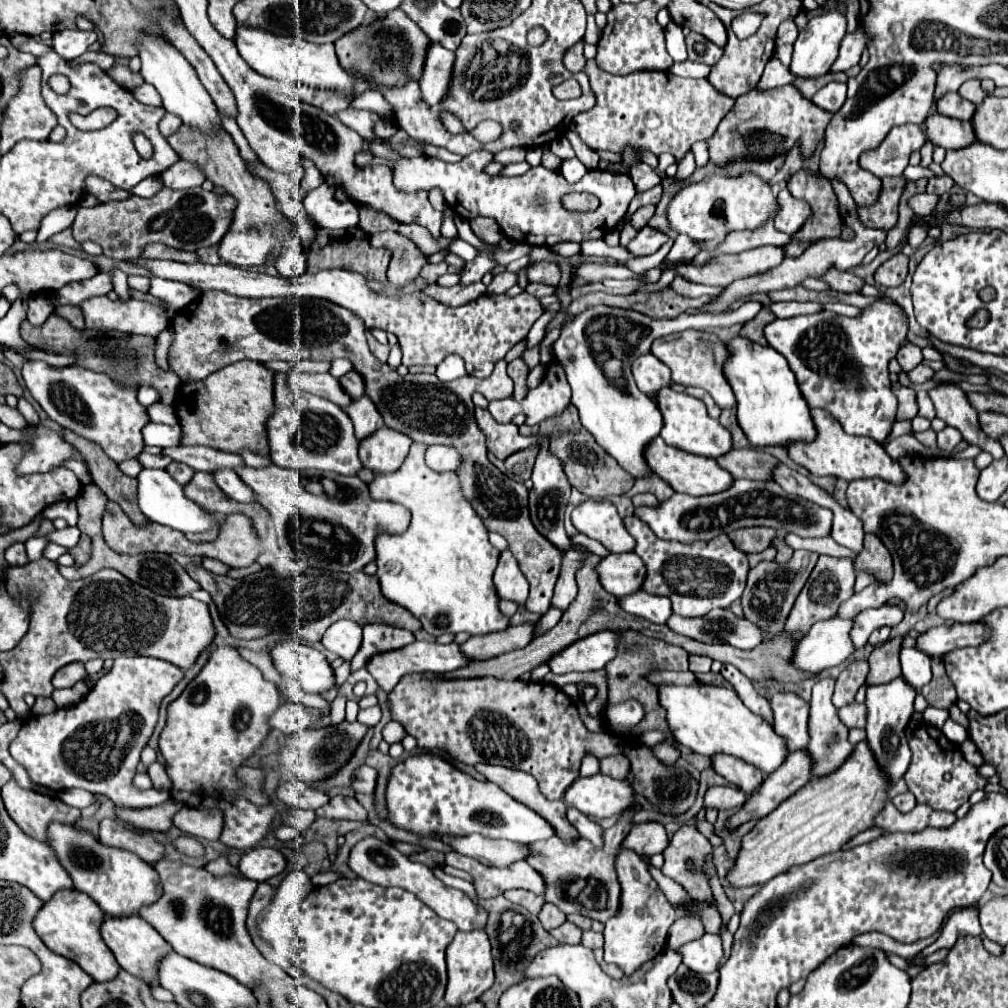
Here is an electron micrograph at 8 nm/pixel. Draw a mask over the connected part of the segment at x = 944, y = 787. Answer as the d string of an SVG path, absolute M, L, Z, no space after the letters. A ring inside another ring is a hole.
M922 724L914 732L914 738L910 740L910 750L912 750L912 762L904 774L904 780L908 784L908 790L916 796L918 804L928 804L934 810L956 812L956 808L962 806L974 790L986 786L986 778L976 774L976 766L968 764L960 748L954 742L950 742L942 734L942 730L934 726ZM944 774L950 774L950 780L946 780Z

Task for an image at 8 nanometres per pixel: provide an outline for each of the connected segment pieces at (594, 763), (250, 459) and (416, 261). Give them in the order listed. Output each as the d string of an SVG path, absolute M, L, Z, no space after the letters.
M584 756L582 760L582 768L580 768L580 776L592 776L596 774L600 768L598 768L598 758L594 756Z
M242 450L242 458L244 458L244 462L246 462L248 466L252 466L252 468L264 468L264 466L270 466L270 464L272 464L270 458L258 456L258 454L250 452L250 450Z
M380 232L370 238L372 248L386 248L392 252L392 260L388 266L388 280L396 286L404 286L412 282L420 268L426 264L426 258L418 252L418 248L402 234L396 232Z

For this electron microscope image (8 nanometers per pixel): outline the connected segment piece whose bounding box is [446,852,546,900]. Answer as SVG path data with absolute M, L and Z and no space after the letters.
M458 852L446 854L446 864L466 870L476 886L476 896L480 900L494 898L510 888L524 888L530 892L538 892L538 896L546 894L546 882L540 872L536 872L528 862L516 862L510 868L490 868L482 862L462 856Z

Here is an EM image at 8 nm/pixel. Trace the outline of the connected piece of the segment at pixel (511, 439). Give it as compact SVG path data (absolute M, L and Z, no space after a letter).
M476 408L476 420L478 420L478 426L482 428L482 432L486 434L488 450L500 460L506 460L510 454L514 454L518 450L524 450L524 448L530 448L530 446L536 446L540 442L538 434L522 436L518 432L518 426L512 424L512 422L498 424L490 416L488 410Z

